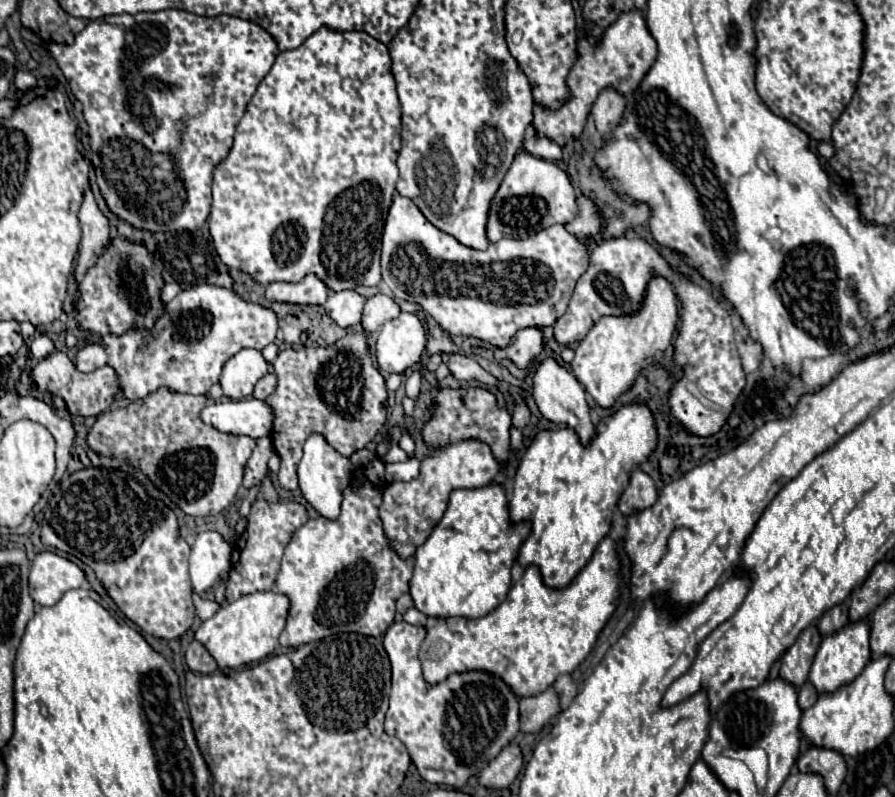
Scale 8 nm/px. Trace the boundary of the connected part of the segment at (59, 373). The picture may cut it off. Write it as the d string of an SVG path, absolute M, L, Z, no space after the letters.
M53 352L51 356L43 358L31 370L31 378L41 392L49 392L53 396L63 398L71 416L97 416L111 406L117 394L117 376L113 374L113 370L109 370L109 366L99 368L91 374L81 374L75 370L73 362L63 352Z

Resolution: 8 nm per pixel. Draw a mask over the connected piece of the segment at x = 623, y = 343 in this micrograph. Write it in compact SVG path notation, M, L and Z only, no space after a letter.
M651 278L647 286L645 306L635 316L625 318L601 318L597 326L575 348L571 370L583 384L593 402L601 408L611 408L617 398L629 392L637 376L655 362L657 352L665 352L671 344L677 326L677 296L663 278Z

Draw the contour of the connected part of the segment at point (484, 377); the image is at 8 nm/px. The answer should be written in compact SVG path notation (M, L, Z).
M449 354L447 358L447 366L449 366L449 372L459 380L459 382L471 382L471 380L477 380L481 384L487 384L487 386L497 386L499 382L489 374L485 372L479 362L471 356L465 356L465 354Z

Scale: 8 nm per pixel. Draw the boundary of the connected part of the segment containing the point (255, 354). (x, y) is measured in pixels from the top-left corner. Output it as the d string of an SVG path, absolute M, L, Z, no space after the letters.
M245 348L229 358L221 372L223 396L231 400L243 400L251 396L253 386L267 374L267 362L259 350Z

